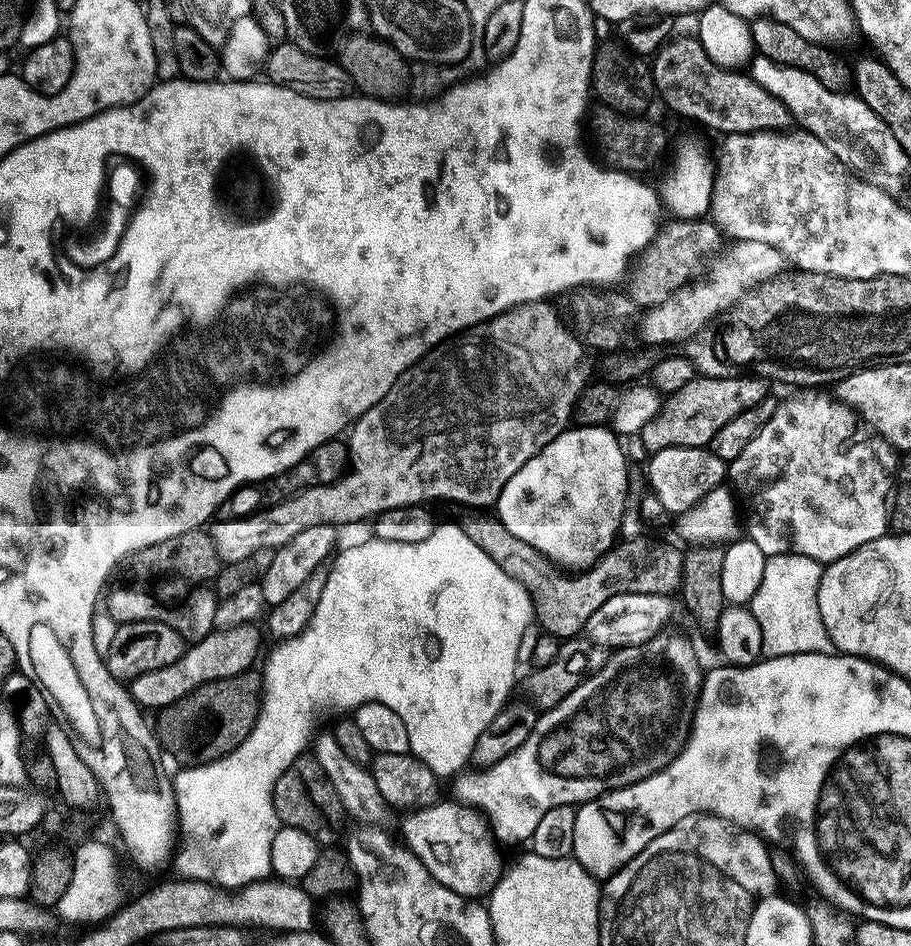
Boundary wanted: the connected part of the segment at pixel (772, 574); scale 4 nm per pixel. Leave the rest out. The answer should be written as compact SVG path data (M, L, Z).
M797 552L768 557L766 570L762 570L762 586L758 586L758 594L750 601L752 613L762 626L765 657L811 652L830 656L837 651L818 610L818 586L823 573L817 560Z

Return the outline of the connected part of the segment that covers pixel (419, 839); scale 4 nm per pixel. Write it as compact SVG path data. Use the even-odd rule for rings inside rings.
M437 802L430 808L412 810L405 815L408 817L404 820L404 832L408 835L410 851L442 886L465 898L487 897L502 877L497 837L489 821L475 807L464 802L444 803Z

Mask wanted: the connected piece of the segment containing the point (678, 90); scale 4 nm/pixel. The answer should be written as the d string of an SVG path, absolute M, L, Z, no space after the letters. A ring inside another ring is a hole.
M671 39L655 53L650 67L652 82L665 105L668 103L674 111L686 116L700 117L702 123L717 128L720 134L784 130L789 127L789 112L774 94L763 89L751 75L716 65L710 60L710 55L706 54L699 39Z

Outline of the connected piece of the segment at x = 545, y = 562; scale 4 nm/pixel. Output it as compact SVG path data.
M472 510L467 514L469 516L462 520L466 538L470 538L474 546L486 550L486 554L490 554L490 558L498 562L498 566L502 566L502 570L522 586L522 590L526 590L532 603L532 615L541 633L555 636L561 642L579 637L590 614L608 600L608 588L614 588L618 582L628 578L628 562L624 556L654 556L652 550L644 548L644 542L633 542L628 538L624 545L621 543L601 556L591 568L579 574L565 574L548 557L534 550L530 542L522 542L522 538L510 534L499 516L484 510Z

